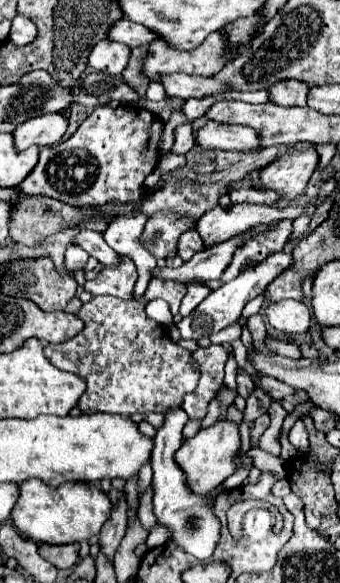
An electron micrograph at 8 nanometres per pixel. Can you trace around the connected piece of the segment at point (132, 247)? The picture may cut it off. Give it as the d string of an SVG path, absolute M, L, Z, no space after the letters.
M143 212L117 216L103 233L105 241L115 252L131 256L137 266L139 278L133 288L135 298L141 298L145 294L147 284L153 276L153 268L156 266L156 258L153 258L149 252L145 252L145 248L139 244L139 236L146 222L147 214Z

